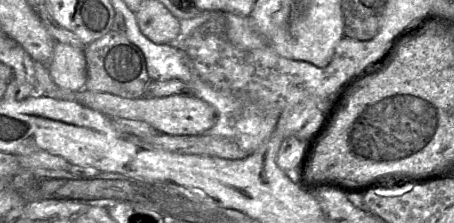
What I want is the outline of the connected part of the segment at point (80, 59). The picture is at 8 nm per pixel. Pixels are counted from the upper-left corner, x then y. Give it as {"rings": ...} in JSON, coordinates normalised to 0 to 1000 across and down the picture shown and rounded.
{"rings":[[[123,188],[115,260],[104,300],[119,368],[134,399],[174,408],[187,395],[192,274],[185,220]]]}

